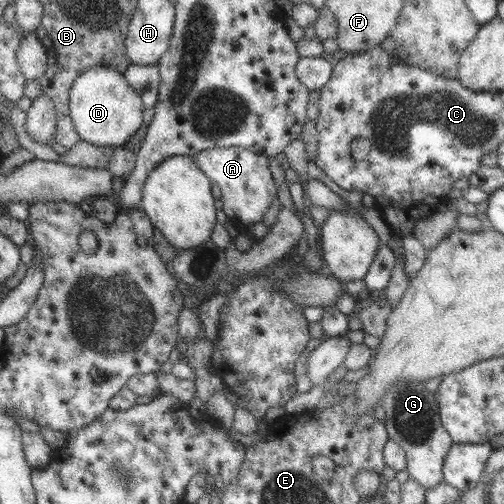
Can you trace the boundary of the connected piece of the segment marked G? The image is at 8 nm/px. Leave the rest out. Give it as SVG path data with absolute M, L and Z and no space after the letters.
M422 379L419 382L395 380L393 386L385 390L379 402L384 410L383 424L388 438L404 451L408 479L423 486L425 491L443 482L443 460L454 443L441 424L434 389Z

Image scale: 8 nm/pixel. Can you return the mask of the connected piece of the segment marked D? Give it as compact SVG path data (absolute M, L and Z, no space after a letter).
M107 66L87 68L75 81L70 108L81 138L95 146L123 146L141 126L143 102L139 94L132 90L121 72Z

